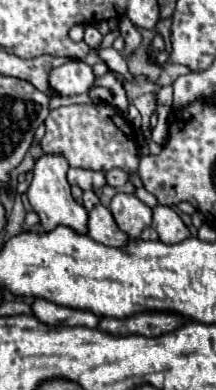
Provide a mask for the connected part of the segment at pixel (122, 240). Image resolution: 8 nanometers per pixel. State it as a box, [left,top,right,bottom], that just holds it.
[87,205,133,249]

